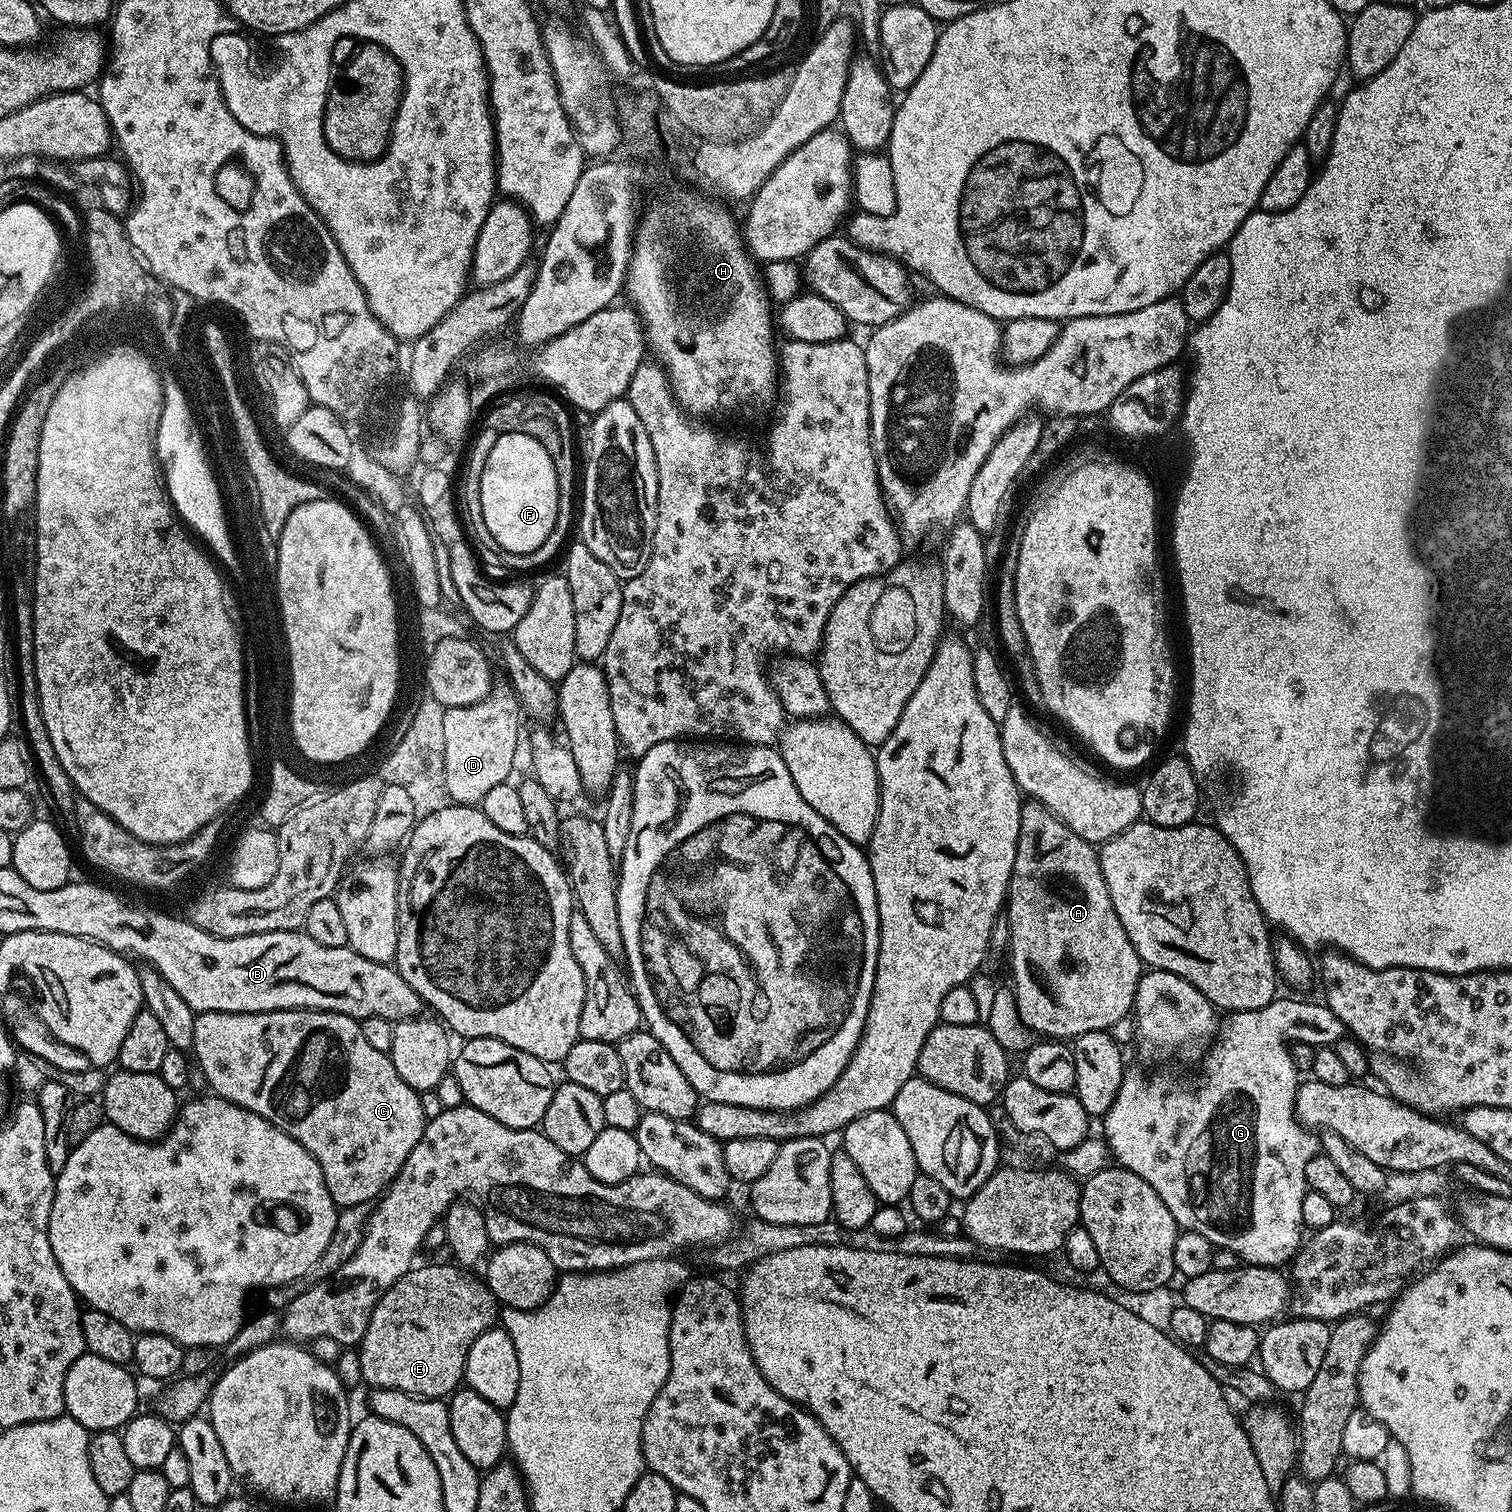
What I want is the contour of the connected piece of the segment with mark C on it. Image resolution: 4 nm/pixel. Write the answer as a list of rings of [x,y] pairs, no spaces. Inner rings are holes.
[[[291,1008],[281,1012],[202,1012],[197,1015],[194,1022],[194,1042],[191,1051],[194,1053],[195,1063],[196,1060],[200,1063],[200,1072],[204,1075],[205,1082],[212,1087],[209,1089],[215,1095],[266,1118],[275,1128],[280,1128],[286,1134],[290,1134],[290,1138],[294,1138],[318,1161],[322,1166],[322,1178],[326,1182],[326,1190],[330,1190],[330,1198],[340,1208],[353,1208],[359,1204],[367,1205],[375,1201],[392,1183],[398,1170],[402,1170],[406,1158],[410,1158],[410,1150],[418,1146],[418,1138],[422,1138],[424,1133],[426,1121],[422,1114],[420,1093],[406,1082],[402,1082],[402,1074],[394,1070],[394,1062],[389,1053],[374,1050],[374,1046],[366,1042],[360,1029],[360,1021],[352,1016],[302,1008]]]

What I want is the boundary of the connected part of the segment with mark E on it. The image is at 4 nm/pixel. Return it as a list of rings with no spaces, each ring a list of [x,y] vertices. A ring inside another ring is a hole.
[[[447,1263],[424,1264],[421,1268],[413,1266],[408,1269],[405,1276],[398,1278],[398,1282],[394,1282],[394,1286],[387,1288],[380,1296],[380,1301],[374,1306],[374,1310],[370,1314],[370,1322],[366,1326],[366,1334],[360,1339],[358,1345],[358,1351],[360,1351],[360,1376],[368,1383],[367,1387],[369,1389],[393,1388],[394,1390],[402,1390],[411,1396],[422,1396],[425,1400],[439,1400],[451,1397],[452,1393],[461,1387],[470,1346],[474,1346],[474,1338],[478,1338],[478,1334],[490,1330],[497,1323],[498,1301],[496,1295],[488,1289],[488,1285],[483,1279],[477,1278],[475,1280],[472,1274],[461,1270],[455,1263]]]

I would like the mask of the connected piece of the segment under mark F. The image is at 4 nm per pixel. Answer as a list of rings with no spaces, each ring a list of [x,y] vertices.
[[[517,432],[499,433],[497,442],[487,455],[480,479],[480,501],[482,502],[482,518],[486,522],[486,530],[498,542],[501,550],[510,550],[510,554],[530,554],[537,550],[550,538],[558,518],[558,474],[554,474],[554,462],[549,448],[542,446],[538,438],[530,438],[530,434]]]

